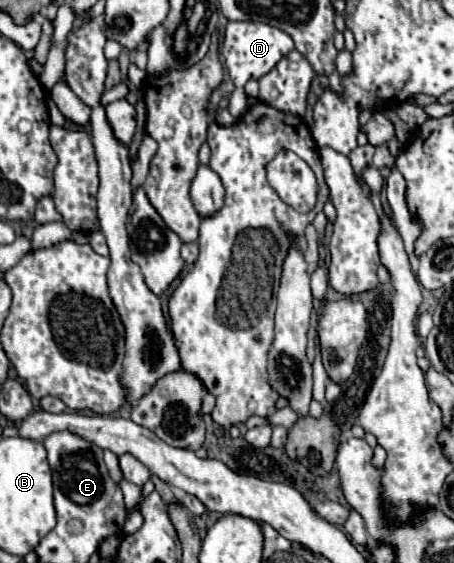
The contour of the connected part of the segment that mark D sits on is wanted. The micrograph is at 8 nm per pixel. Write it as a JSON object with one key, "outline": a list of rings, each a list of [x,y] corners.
{"outline":[[[230,21],[224,33],[224,43],[222,43],[222,55],[224,63],[228,67],[228,73],[236,85],[236,91],[230,95],[230,107],[228,111],[234,117],[240,117],[242,111],[246,111],[246,97],[244,97],[244,85],[248,79],[260,79],[266,75],[286,53],[294,49],[292,37],[288,33],[260,23],[260,21]]]}

